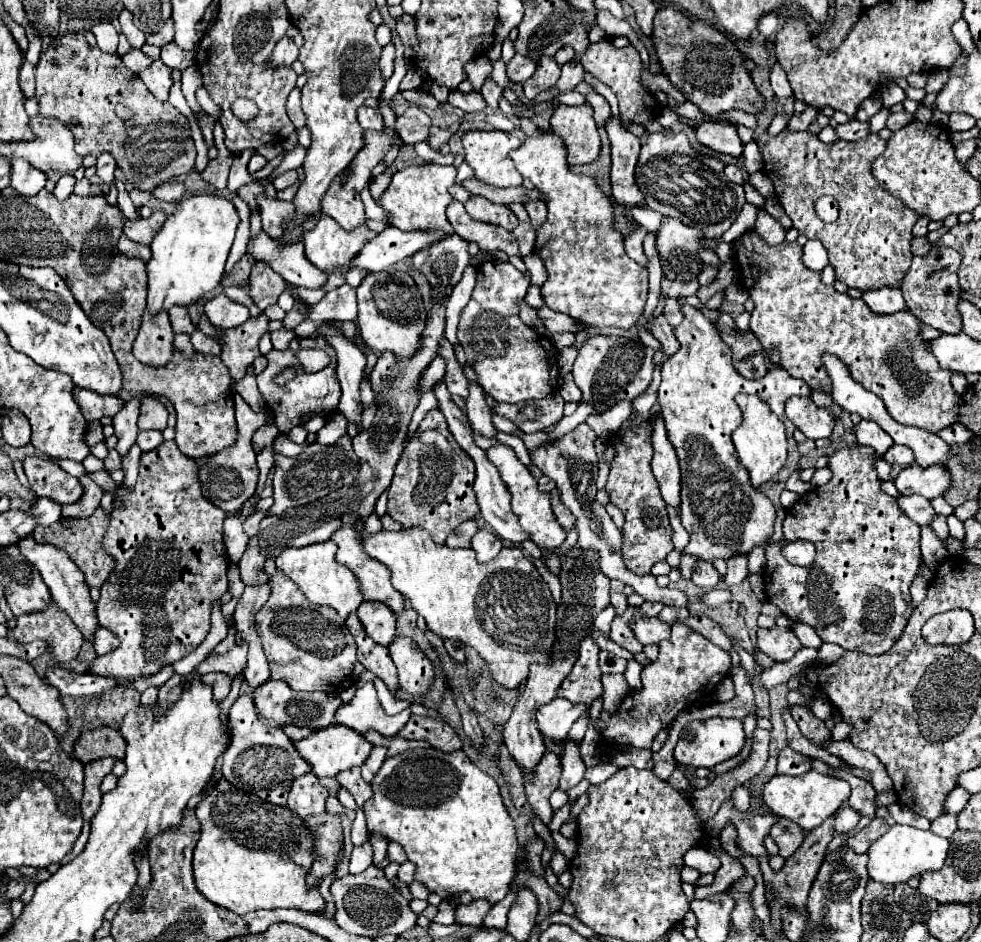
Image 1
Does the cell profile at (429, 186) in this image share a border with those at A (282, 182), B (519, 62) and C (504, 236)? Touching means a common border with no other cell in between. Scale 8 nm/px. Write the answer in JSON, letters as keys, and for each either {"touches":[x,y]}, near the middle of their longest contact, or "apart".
{"A":"apart","B":"apart","C":{"touches":[447,217]}}

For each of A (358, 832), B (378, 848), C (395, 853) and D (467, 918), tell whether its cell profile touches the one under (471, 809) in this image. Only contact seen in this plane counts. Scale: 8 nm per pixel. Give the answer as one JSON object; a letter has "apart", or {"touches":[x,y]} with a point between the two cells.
{"A":{"touches":[365,820]},"B":{"touches":[381,834]},"C":{"touches":[402,848]},"D":{"touches":[483,899]}}

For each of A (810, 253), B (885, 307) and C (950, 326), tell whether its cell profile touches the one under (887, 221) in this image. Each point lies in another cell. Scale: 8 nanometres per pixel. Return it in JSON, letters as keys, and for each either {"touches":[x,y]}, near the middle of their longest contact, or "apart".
{"A":{"touches":[823,247]},"B":{"touches":[881,288]},"C":{"touches":[906,273]}}

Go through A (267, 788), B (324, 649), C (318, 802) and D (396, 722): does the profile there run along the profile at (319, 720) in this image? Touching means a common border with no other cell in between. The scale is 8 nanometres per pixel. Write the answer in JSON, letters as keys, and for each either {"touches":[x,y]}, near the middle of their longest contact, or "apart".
{"A":{"touches":[254,704]},"B":{"touches":[303,691]},"C":"apart","D":{"touches":[336,713]}}

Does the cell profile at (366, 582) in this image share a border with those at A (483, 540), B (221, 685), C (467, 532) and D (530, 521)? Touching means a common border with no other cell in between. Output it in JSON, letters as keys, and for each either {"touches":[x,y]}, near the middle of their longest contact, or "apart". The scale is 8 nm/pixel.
{"A":"apart","B":"apart","C":"apart","D":"apart"}

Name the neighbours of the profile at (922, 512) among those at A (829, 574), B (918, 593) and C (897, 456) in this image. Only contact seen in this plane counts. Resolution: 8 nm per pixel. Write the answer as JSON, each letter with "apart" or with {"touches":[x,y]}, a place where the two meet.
{"A":{"touches":[905,514]},"B":"apart","C":"apart"}

